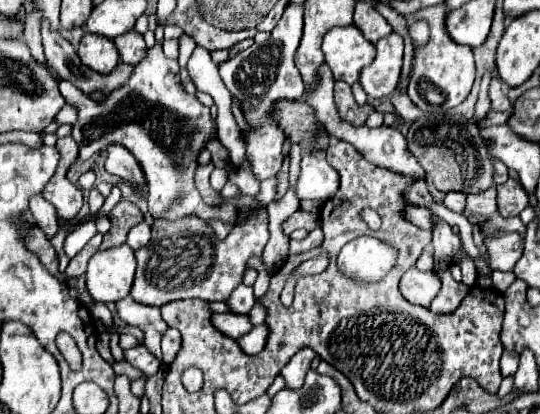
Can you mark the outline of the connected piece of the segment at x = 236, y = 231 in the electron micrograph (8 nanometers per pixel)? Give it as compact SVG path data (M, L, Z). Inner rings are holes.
M254 212L246 222L234 224L226 240L218 240L206 220L190 216L186 220L156 220L152 224L152 240L136 250L136 276L130 296L146 306L164 306L182 298L200 298L206 302L224 302L230 292L242 284L246 260L260 256L268 242L268 214Z

